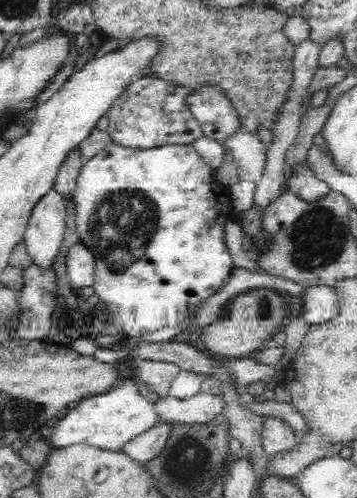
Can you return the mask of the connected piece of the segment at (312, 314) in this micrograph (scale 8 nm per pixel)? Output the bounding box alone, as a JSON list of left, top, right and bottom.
[303,287,339,325]

